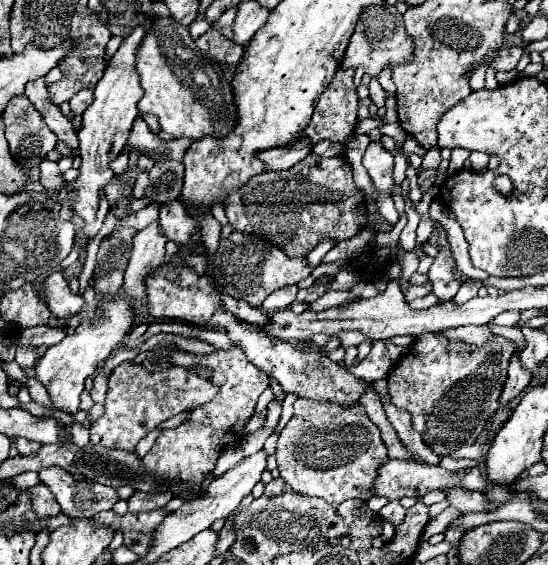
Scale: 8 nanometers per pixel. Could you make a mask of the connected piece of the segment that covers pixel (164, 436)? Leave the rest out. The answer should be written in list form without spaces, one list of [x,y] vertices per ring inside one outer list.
[[[240,348],[230,350],[214,350],[210,354],[188,354],[182,350],[166,350],[164,356],[172,366],[182,366],[186,370],[190,368],[208,368],[210,370],[210,382],[218,386],[218,394],[214,400],[194,408],[188,412],[188,418],[172,430],[162,430],[156,438],[150,452],[144,456],[144,464],[148,470],[160,474],[162,478],[182,478],[184,482],[192,482],[200,486],[200,496],[206,494],[206,488],[202,488],[202,482],[208,474],[212,474],[216,460],[220,452],[234,444],[234,438],[240,438],[240,432],[244,432],[244,426],[254,414],[254,406],[258,396],[270,386],[268,376],[264,372],[256,370],[254,364],[250,364],[240,352]]]

